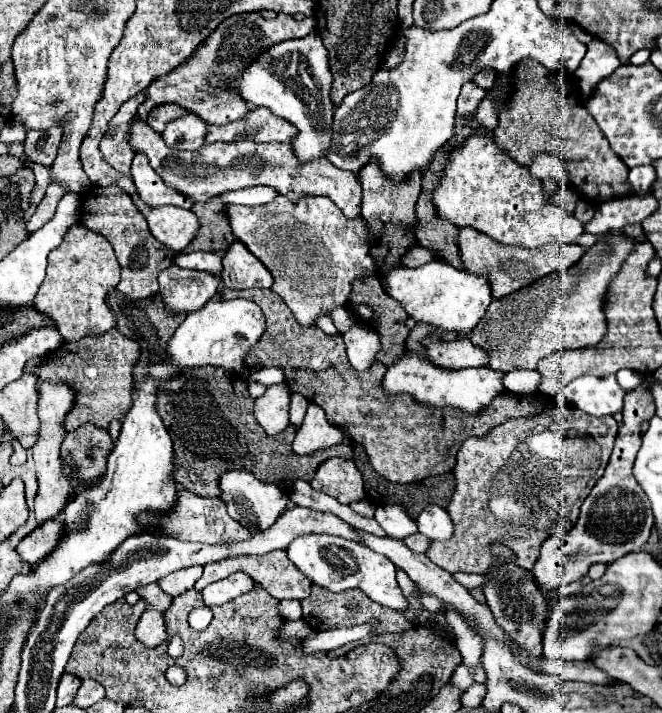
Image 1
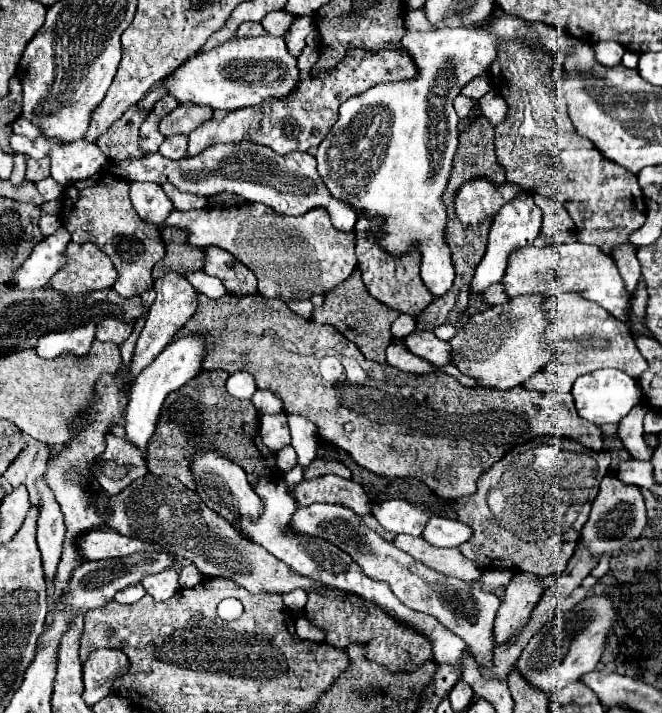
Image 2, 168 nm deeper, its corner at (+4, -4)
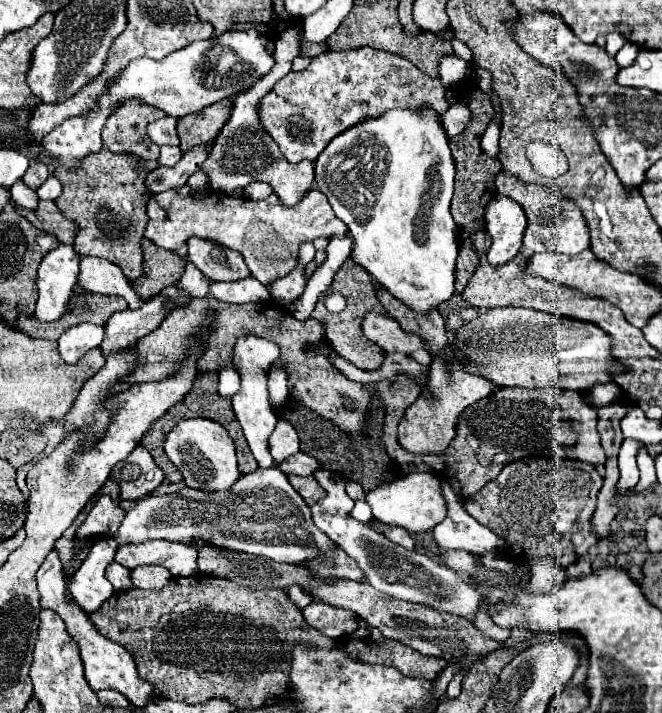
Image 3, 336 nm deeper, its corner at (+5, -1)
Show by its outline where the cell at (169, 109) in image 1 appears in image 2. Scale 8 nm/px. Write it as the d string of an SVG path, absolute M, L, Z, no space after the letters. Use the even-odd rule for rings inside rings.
M178 106L174 112L162 118L160 122L160 134L190 134L196 130L202 122L212 118L212 110L208 106Z

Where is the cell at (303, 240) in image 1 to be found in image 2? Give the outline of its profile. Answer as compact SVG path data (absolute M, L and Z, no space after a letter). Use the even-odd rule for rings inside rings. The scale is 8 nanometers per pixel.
M246 204L234 208L216 208L206 206L200 210L172 210L166 218L164 226L178 226L188 230L188 242L194 246L218 246L228 250L234 258L244 262L258 278L258 292L264 298L280 298L280 300L310 300L314 294L324 296L330 288L342 284L356 270L356 254L354 254L354 232L336 230L328 218L324 208L308 210L302 216L282 216L274 214L270 206L262 204Z

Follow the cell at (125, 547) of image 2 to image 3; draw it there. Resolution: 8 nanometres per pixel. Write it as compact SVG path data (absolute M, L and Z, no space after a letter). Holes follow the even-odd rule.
M147 541L139 545L121 545L115 553L115 563L133 569L139 565L163 565L173 577L193 577L197 569L197 549L171 541Z

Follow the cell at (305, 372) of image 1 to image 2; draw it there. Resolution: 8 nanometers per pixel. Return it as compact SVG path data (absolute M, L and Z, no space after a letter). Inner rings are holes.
M200 294L196 314L182 328L182 334L188 332L208 334L208 354L202 362L204 370L248 370L260 390L270 390L284 402L282 410L286 414L298 414L314 422L320 436L346 450L358 466L386 478L418 478L446 500L474 494L476 480L486 466L498 462L516 444L528 442L536 436L570 436L594 450L604 446L600 428L578 418L570 394L532 392L524 386L514 386L510 390L490 390L480 386L464 388L448 374L404 374L388 364L366 360L358 346L348 338L342 338L334 326L304 320L282 300L262 298L260 294L224 294L222 298L212 300ZM416 392L422 392L426 400L418 402L414 398Z

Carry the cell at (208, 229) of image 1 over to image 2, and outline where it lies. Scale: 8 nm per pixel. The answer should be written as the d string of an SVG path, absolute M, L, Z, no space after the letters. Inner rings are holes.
M164 228L162 240L166 242L166 256L154 266L154 278L160 278L162 274L168 274L168 272L184 274L188 270L200 270L204 266L206 262L204 248L190 246L182 230Z

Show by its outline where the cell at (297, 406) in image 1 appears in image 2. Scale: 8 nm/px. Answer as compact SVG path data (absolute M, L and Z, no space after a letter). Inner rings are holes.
M284 446L278 452L278 466L282 472L288 472L296 464L296 450L292 446Z

